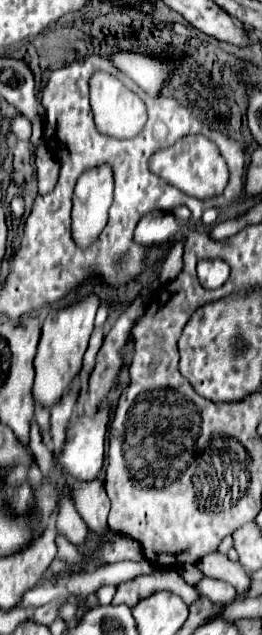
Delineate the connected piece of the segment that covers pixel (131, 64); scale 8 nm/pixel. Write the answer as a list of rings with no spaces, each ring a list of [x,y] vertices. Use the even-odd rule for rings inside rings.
[[[119,52],[119,54],[113,54],[111,60],[121,72],[133,78],[151,96],[161,92],[163,82],[167,80],[167,74],[169,74],[169,62],[153,58],[149,54]]]

